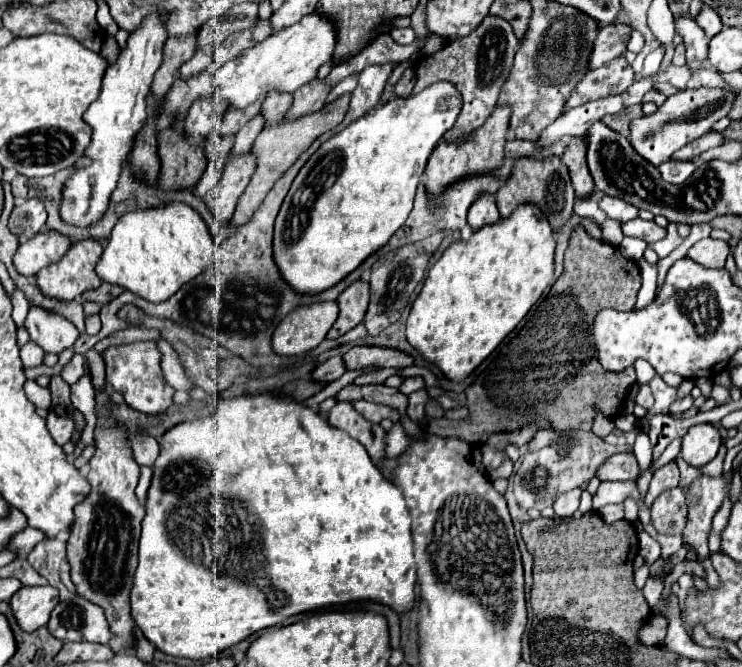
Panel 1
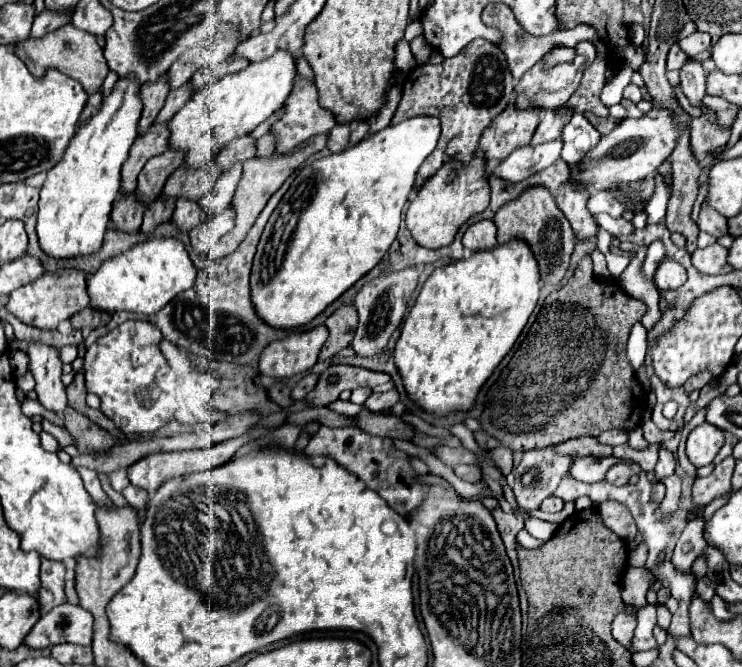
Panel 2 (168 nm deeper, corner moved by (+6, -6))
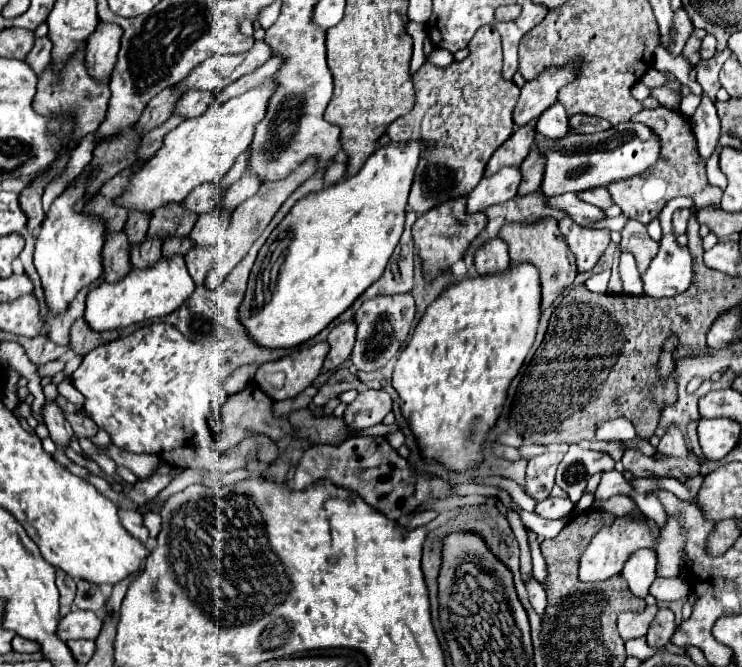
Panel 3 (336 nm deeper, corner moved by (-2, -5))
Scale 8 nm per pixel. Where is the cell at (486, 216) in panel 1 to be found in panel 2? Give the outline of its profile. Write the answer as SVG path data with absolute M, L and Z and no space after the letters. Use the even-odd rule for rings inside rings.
M480 220L480 222L472 224L464 232L462 242L470 252L494 248L496 246L496 226L494 226L494 222L492 220Z

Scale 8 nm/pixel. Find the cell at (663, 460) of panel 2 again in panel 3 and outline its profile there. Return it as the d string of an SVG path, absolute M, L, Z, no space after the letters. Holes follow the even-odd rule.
M670 425L666 429L664 437L660 439L658 451L662 455L668 455L668 457L686 457L688 455L688 447L686 447L686 441L684 441L684 435L676 425Z

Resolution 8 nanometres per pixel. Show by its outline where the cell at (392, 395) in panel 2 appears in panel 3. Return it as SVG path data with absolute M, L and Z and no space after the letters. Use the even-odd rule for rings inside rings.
M362 389L358 397L344 411L344 425L352 429L366 429L382 423L382 419L392 411L392 399L386 391Z

